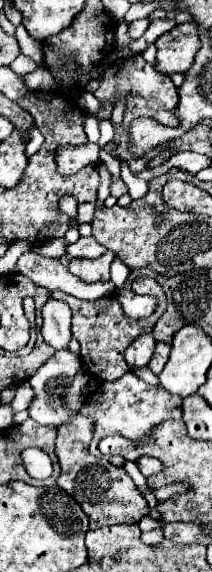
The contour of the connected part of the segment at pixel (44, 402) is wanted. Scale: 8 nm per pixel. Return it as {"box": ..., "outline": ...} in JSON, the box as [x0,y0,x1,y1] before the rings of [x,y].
{"box":[28,349,80,427],"outline":[[[68,349],[64,351],[56,351],[52,359],[48,359],[32,377],[30,377],[30,385],[32,385],[32,391],[34,391],[34,399],[28,407],[28,413],[30,417],[40,423],[40,425],[54,425],[54,427],[60,427],[68,421],[72,421],[78,413],[72,411],[68,407],[68,403],[64,401],[64,395],[66,395],[66,389],[72,385],[72,379],[76,375],[76,371],[80,369],[80,357],[72,355]]]}

